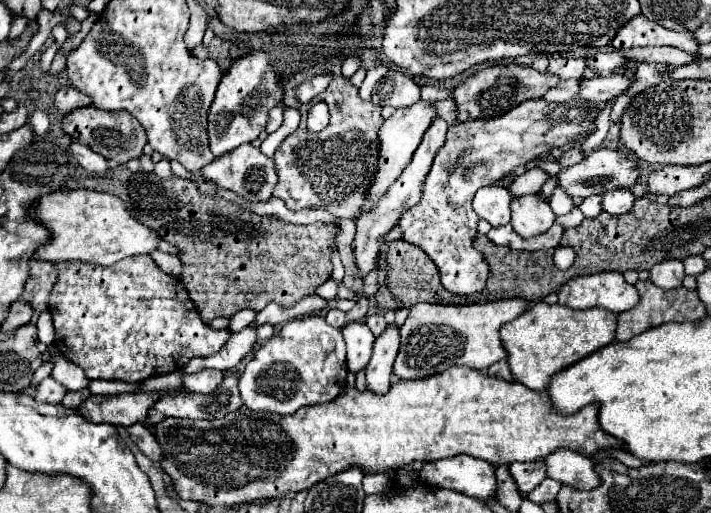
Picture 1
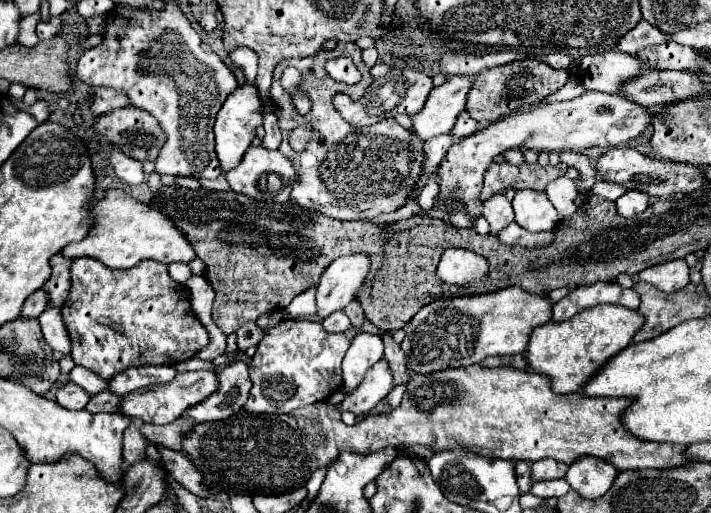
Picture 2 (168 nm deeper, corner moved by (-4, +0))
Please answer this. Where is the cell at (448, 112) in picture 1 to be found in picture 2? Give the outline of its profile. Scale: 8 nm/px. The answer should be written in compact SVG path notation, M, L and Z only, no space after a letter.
M464 110L464 112L460 114L460 118L456 120L456 124L454 124L454 128L452 128L452 134L454 134L456 138L464 138L464 136L474 134L476 130L478 130L478 122L472 120L470 114L466 114L466 110Z

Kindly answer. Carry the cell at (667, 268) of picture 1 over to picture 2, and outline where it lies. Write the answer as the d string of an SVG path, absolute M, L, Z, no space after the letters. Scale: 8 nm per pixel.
M672 260L672 262L646 268L638 276L642 282L654 284L662 292L676 292L676 290L682 290L686 284L690 284L688 274L690 274L690 268L686 266L684 260Z

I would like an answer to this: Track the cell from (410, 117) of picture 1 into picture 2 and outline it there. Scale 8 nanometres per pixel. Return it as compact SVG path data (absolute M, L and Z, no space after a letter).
M464 74L450 76L442 86L432 88L424 108L412 114L410 132L420 140L430 140L438 134L452 130L458 114L466 108L466 96L470 92L472 80Z

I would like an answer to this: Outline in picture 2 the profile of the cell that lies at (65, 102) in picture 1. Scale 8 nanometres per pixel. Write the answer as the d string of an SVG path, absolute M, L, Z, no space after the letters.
M98 88L90 98L92 98L92 112L94 112L96 116L106 114L106 112L116 110L116 108L124 108L124 106L128 106L126 96L124 96L124 94L118 94L116 90Z

